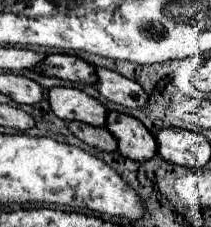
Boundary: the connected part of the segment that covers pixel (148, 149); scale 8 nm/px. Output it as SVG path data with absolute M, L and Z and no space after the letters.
M109 112L105 128L117 138L121 156L129 160L151 160L157 154L157 144L151 132L133 116Z

